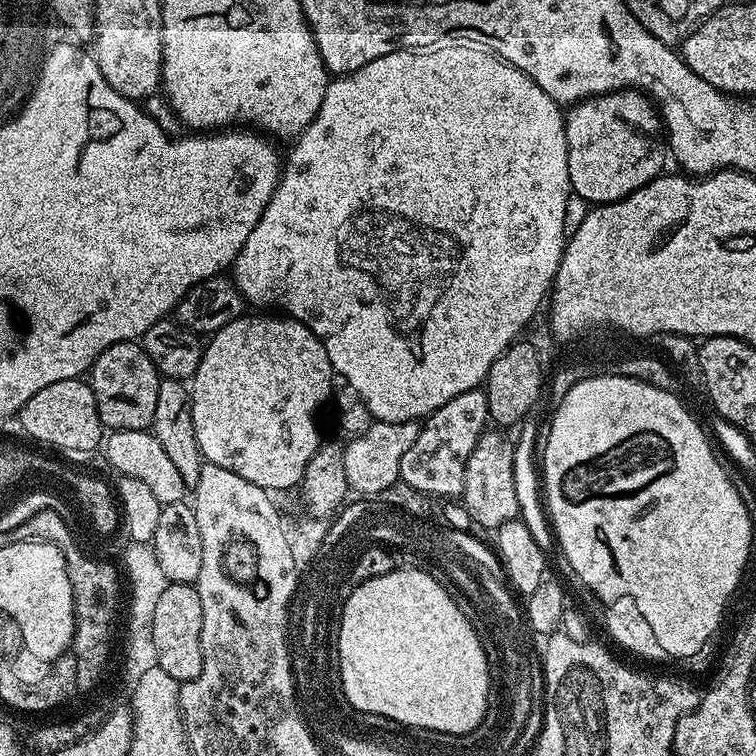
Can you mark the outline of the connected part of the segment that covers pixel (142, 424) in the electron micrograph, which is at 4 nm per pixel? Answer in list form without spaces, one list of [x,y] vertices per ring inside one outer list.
[[[123,340],[120,344],[108,347],[90,369],[94,402],[98,406],[100,422],[105,429],[113,432],[151,429],[154,406],[158,406],[158,386],[161,379],[154,362],[150,362],[139,343]]]

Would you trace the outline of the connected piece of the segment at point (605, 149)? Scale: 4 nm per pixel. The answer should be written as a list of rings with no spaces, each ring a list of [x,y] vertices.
[[[621,90],[590,96],[567,109],[564,129],[572,192],[589,205],[626,198],[661,175],[666,152],[656,139],[661,139],[662,121],[656,105],[645,93]]]

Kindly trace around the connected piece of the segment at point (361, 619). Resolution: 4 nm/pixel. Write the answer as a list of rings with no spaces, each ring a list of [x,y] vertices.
[[[403,566],[403,568],[393,567],[381,576],[370,577],[366,581],[362,581],[352,590],[340,609],[339,633],[340,681],[350,706],[354,706],[363,712],[384,716],[406,726],[429,728],[435,732],[449,732],[456,735],[472,731],[483,722],[483,716],[488,708],[488,688],[494,682],[493,677],[488,677],[488,660],[482,652],[482,647],[484,647],[483,641],[477,634],[474,626],[471,625],[471,622],[467,620],[466,614],[455,604],[454,598],[451,597],[446,588],[422,569],[409,566]]]

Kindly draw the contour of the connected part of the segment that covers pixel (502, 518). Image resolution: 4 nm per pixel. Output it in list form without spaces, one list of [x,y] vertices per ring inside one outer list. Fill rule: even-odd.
[[[485,430],[476,438],[466,462],[462,501],[468,516],[480,528],[495,530],[519,517],[517,491],[514,490],[514,448],[500,430]],[[496,431],[496,432],[492,432]]]

